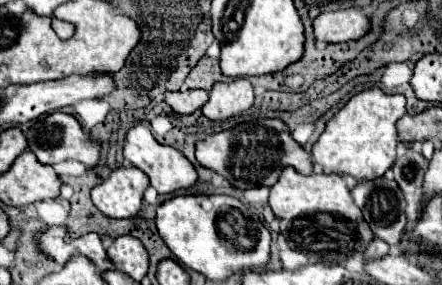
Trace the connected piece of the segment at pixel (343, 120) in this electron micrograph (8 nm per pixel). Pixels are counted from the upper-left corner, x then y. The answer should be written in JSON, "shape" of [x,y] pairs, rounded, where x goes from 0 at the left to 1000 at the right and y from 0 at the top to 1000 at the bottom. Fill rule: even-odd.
{"shape":[[[837,305],[805,326],[738,425],[729,474],[706,516],[710,565],[724,572],[738,607],[792,607],[810,635],[864,621],[896,565],[896,425],[919,396],[914,368],[919,347],[910,326],[873,326],[860,305]]]}

